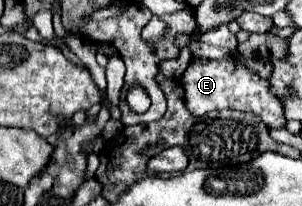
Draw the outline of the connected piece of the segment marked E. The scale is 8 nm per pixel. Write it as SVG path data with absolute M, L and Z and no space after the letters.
M192 60L182 76L182 86L186 92L186 106L194 116L204 116L210 110L224 110L224 108L232 108L232 110L240 110L240 112L254 112L258 114L266 126L270 128L282 128L286 126L286 116L284 116L284 108L282 102L278 98L274 98L268 92L268 82L258 78L256 74L250 74L250 70L246 70L244 64L240 64L238 60L234 60L236 68L230 68L232 60L210 60L206 64Z

